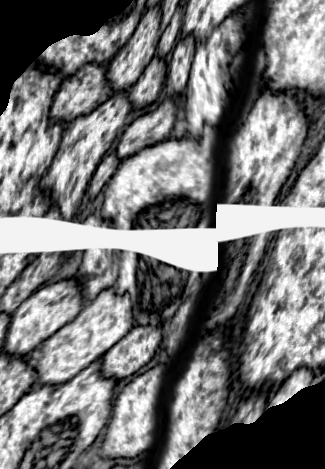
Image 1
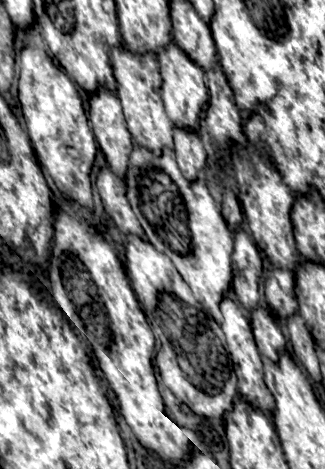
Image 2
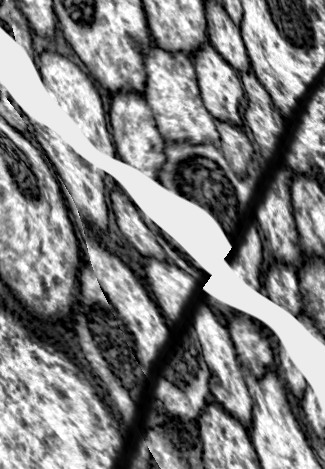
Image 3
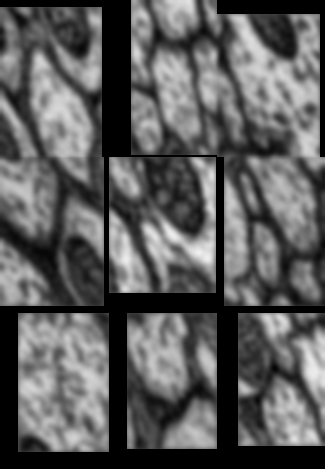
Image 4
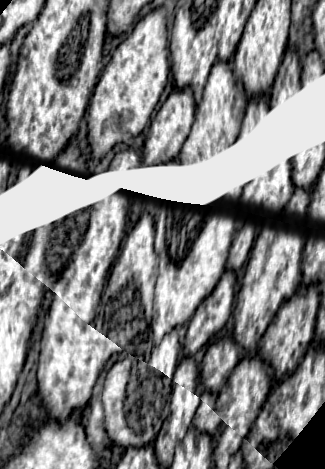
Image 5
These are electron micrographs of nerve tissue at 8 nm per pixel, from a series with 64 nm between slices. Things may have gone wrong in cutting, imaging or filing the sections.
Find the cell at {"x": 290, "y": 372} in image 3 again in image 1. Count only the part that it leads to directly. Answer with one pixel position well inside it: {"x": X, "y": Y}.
{"x": 166, "y": 40}

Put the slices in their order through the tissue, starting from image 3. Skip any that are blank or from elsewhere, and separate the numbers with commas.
3, 2, 5, 1, 4

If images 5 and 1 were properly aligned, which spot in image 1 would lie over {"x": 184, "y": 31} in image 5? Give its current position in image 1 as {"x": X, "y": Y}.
{"x": 90, "y": 421}

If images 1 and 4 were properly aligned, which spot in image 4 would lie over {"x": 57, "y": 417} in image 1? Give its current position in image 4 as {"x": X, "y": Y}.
{"x": 88, "y": 44}

